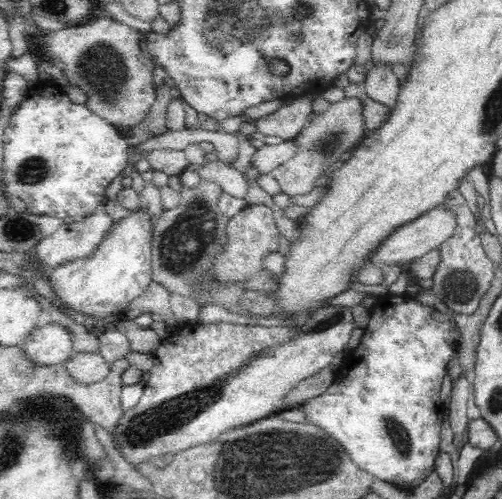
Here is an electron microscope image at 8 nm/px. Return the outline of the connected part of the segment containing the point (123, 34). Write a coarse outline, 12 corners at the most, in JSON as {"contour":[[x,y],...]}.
{"contour":[[112,17],[41,31],[87,104],[124,131],[154,100],[145,33]]}

